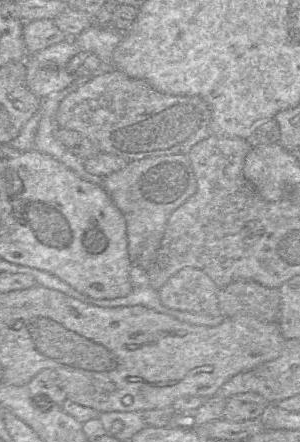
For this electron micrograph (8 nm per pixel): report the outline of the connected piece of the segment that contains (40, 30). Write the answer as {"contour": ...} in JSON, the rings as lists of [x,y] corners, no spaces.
{"contour":[[[40,19],[23,23],[23,40],[28,54],[36,53],[62,41],[74,40],[67,37],[52,19]]]}

